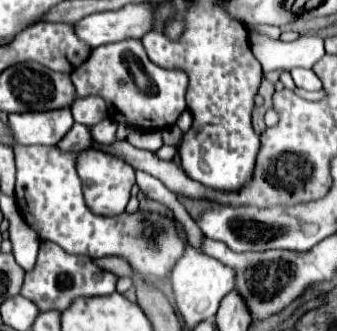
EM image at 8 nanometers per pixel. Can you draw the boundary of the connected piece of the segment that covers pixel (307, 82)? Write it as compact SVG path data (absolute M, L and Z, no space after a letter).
M293 68L291 70L291 76L295 80L295 84L299 88L305 88L305 90L321 90L321 80L317 78L317 74L313 70L305 70L305 68Z

